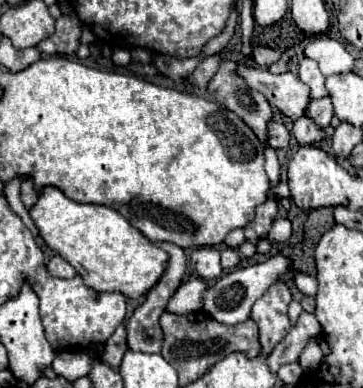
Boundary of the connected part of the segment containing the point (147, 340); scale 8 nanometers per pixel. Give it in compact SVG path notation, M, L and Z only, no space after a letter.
M158 241L156 243L158 247L162 247L166 253L168 253L168 267L164 271L164 275L158 279L158 283L146 293L146 303L140 305L134 315L130 317L126 329L128 329L128 347L132 351L144 351L144 353L158 353L160 347L162 347L162 331L160 331L160 325L158 325L158 317L164 313L164 307L168 303L168 299L172 297L172 293L180 287L180 281L182 281L182 275L184 275L184 269L186 269L186 255L184 255L184 249L174 245L174 243L168 243L168 241Z

